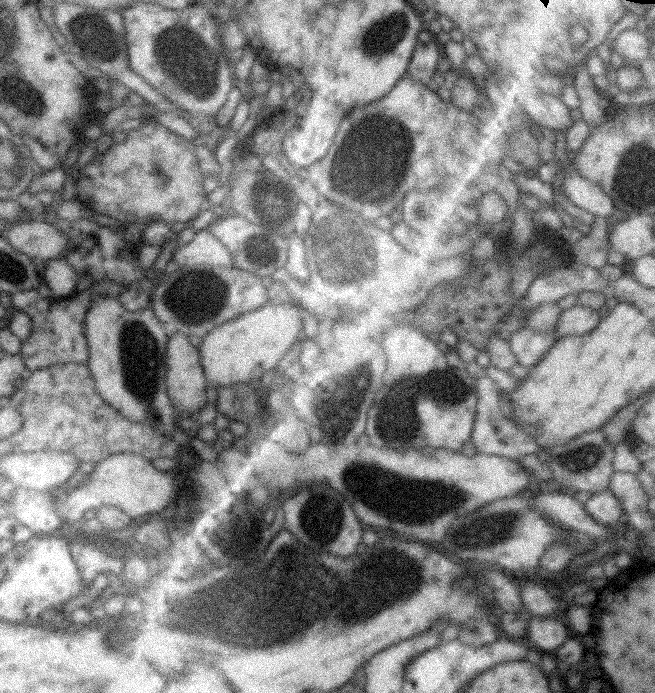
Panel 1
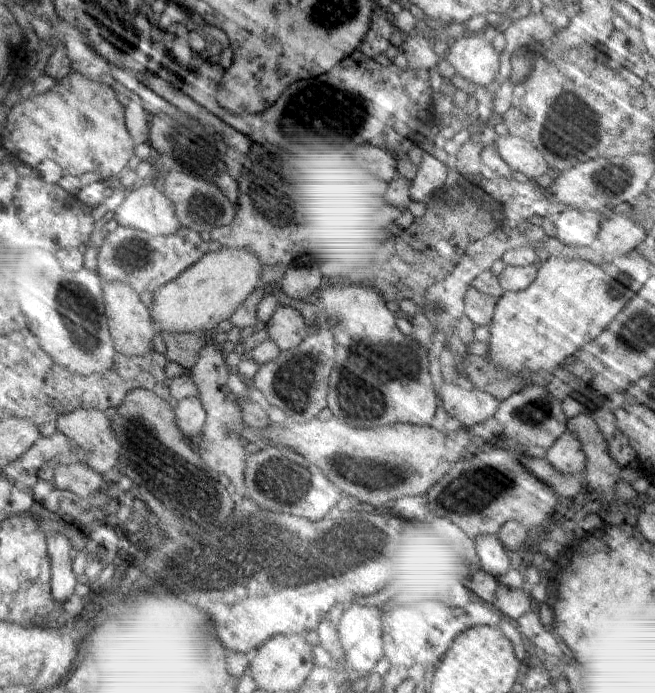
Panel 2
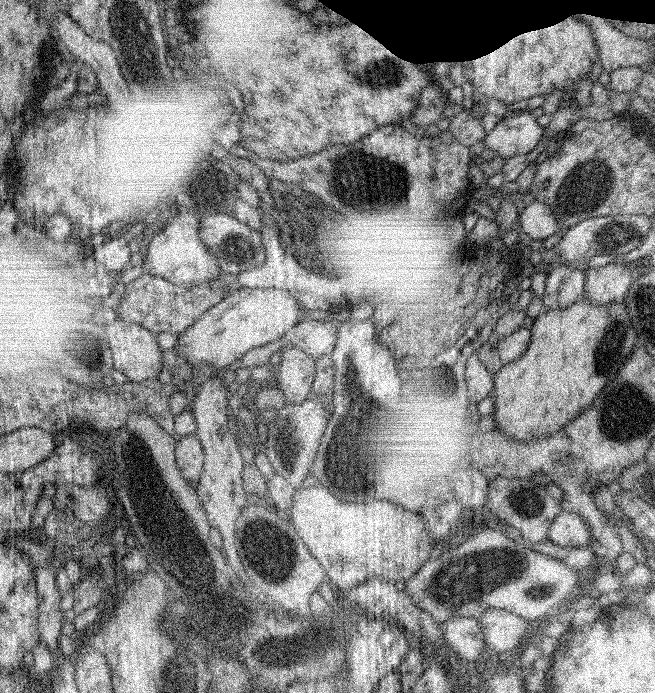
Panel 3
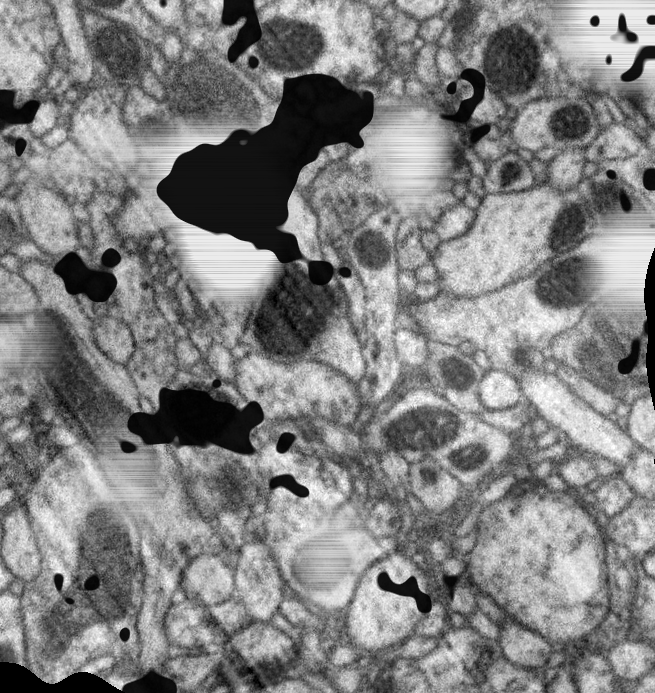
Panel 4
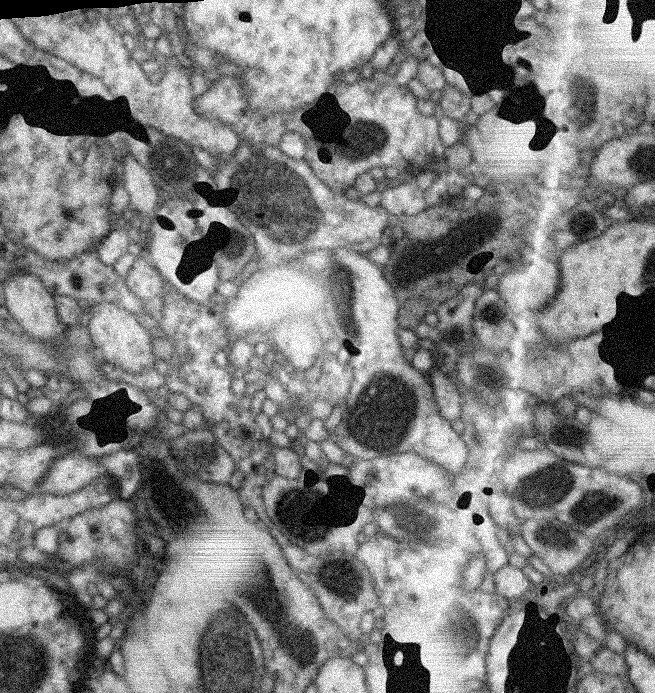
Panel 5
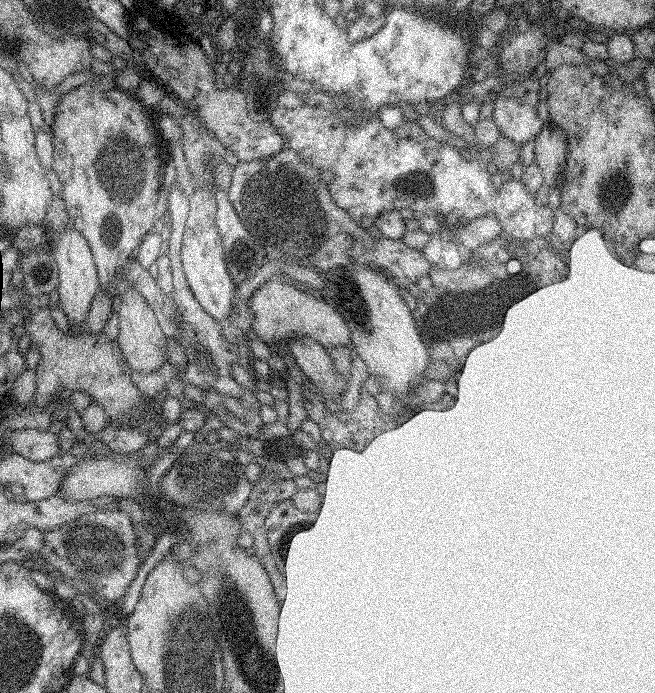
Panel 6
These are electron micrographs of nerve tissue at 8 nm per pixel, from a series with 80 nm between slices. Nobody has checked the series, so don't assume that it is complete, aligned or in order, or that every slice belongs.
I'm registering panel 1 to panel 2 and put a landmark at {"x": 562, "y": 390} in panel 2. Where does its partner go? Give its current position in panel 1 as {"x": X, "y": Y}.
{"x": 602, "y": 442}

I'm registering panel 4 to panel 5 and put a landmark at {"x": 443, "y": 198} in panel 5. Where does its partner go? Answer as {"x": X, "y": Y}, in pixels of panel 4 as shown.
{"x": 379, "y": 113}

